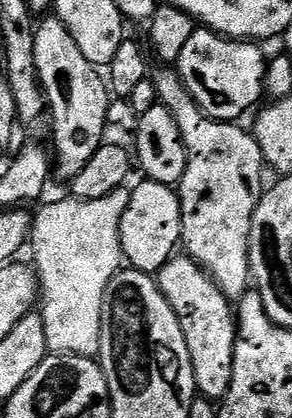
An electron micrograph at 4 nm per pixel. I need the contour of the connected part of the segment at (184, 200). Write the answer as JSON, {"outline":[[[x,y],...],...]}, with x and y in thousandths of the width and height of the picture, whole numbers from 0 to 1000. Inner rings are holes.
{"outline":[[[545,163],[558,167],[527,170],[524,196],[531,187],[531,225],[541,251],[562,254],[579,268],[579,278],[592,278],[592,287],[606,287],[606,306],[620,306],[620,325],[627,342],[640,356],[640,390],[634,392],[634,421],[613,433],[606,462],[616,478],[616,507],[627,519],[627,562],[620,589],[634,600],[637,615],[658,617],[709,658],[736,672],[743,689],[781,718],[815,718],[846,701],[853,687],[863,682],[860,670],[860,634],[853,632],[853,565],[860,562],[860,529],[873,514],[873,500],[887,486],[887,476],[908,462],[908,443],[901,445],[901,407],[908,409],[908,390],[901,383],[901,366],[880,344],[870,318],[856,309],[829,311],[818,297],[805,292],[757,292],[747,282],[719,282],[712,273],[695,270],[695,261],[678,254],[661,239],[661,230],[647,230],[647,220],[634,211],[634,201],[613,189],[610,165],[599,163]]]}

